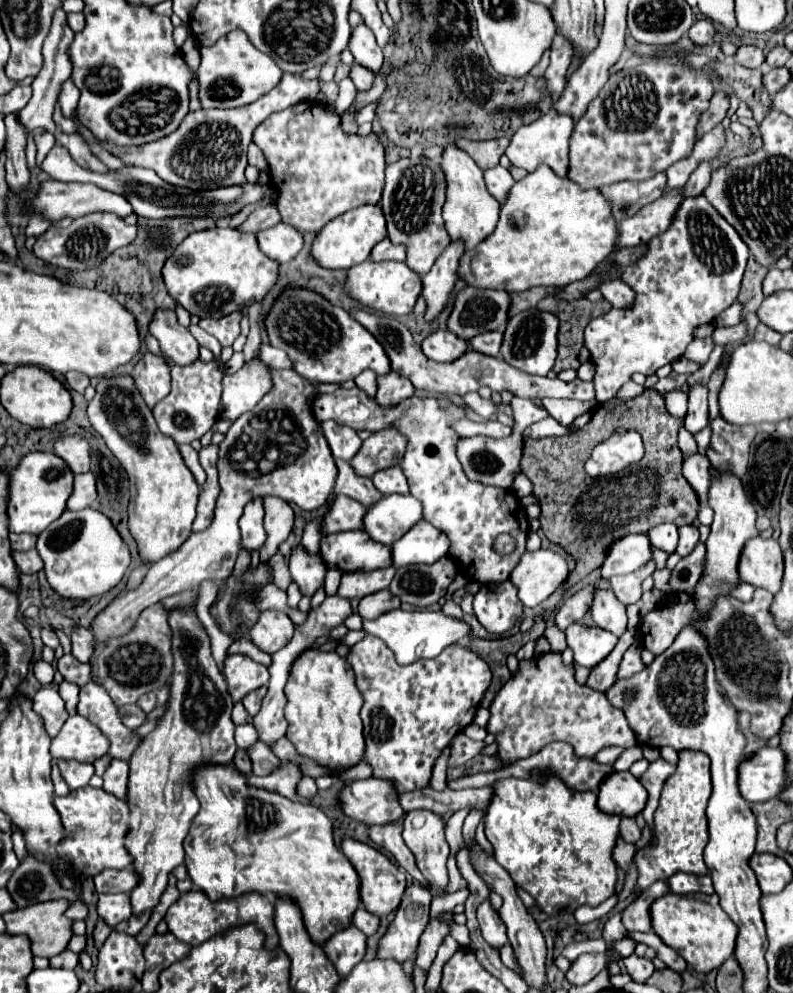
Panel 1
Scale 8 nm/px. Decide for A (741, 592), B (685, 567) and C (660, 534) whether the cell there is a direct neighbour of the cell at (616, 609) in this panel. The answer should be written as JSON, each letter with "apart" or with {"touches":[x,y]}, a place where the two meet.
{"A":"apart","B":"apart","C":"apart"}

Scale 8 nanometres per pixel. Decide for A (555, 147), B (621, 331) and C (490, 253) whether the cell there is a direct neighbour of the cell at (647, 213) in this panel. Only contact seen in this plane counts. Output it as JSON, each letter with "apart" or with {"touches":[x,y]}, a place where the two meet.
{"A":"apart","B":{"touches":[670,225]},"C":{"touches":[619,233]}}

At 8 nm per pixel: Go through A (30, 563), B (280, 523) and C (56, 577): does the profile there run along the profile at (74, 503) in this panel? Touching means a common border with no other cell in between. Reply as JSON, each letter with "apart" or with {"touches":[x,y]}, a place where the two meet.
{"A":"apart","B":"apart","C":{"touches":[77,510]}}

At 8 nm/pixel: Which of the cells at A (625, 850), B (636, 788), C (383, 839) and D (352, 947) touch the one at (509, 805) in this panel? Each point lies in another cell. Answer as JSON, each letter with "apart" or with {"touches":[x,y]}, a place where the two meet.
{"A":{"touches":[612,851]},"B":{"touches":[602,810]},"C":"apart","D":"apart"}

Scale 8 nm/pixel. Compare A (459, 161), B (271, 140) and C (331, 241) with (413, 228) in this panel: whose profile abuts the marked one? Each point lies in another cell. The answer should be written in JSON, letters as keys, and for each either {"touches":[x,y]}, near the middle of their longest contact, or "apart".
{"A":{"touches":[444,202]},"B":{"touches":[383,183]},"C":{"touches":[384,218]}}

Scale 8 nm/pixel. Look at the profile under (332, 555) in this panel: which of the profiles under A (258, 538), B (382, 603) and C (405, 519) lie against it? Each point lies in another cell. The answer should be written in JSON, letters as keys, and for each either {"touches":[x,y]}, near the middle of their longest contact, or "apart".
{"A":"apart","B":"apart","C":{"touches":[373,540]}}

